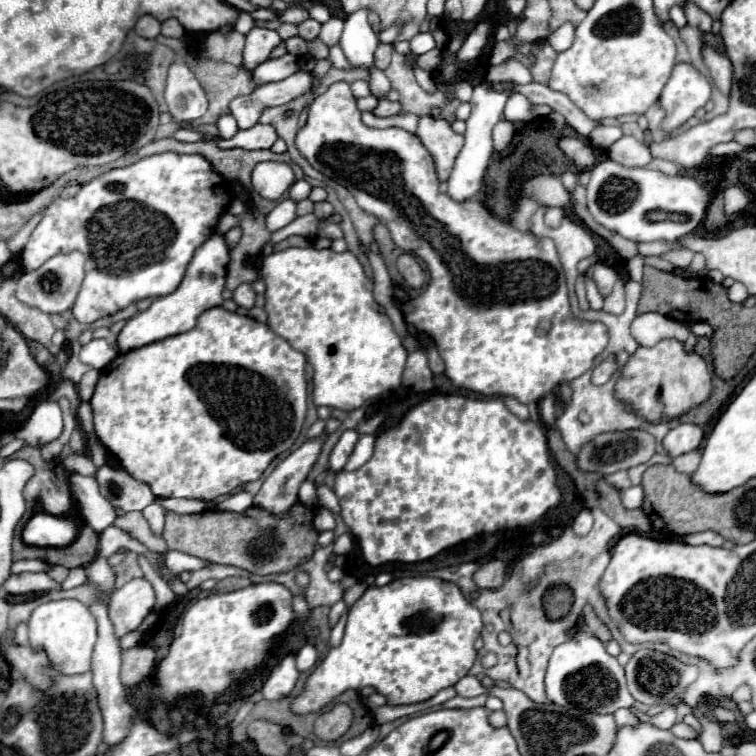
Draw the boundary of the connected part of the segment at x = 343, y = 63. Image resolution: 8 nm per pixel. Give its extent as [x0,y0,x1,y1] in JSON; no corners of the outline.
[329,45,355,69]

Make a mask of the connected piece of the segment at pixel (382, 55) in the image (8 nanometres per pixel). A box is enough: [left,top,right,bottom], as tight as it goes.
[375,45,393,71]

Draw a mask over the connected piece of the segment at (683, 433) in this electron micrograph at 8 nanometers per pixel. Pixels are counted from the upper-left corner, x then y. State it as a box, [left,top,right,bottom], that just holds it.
[663,423,705,457]

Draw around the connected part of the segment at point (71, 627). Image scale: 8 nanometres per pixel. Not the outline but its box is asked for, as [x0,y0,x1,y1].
[29,599,97,675]

